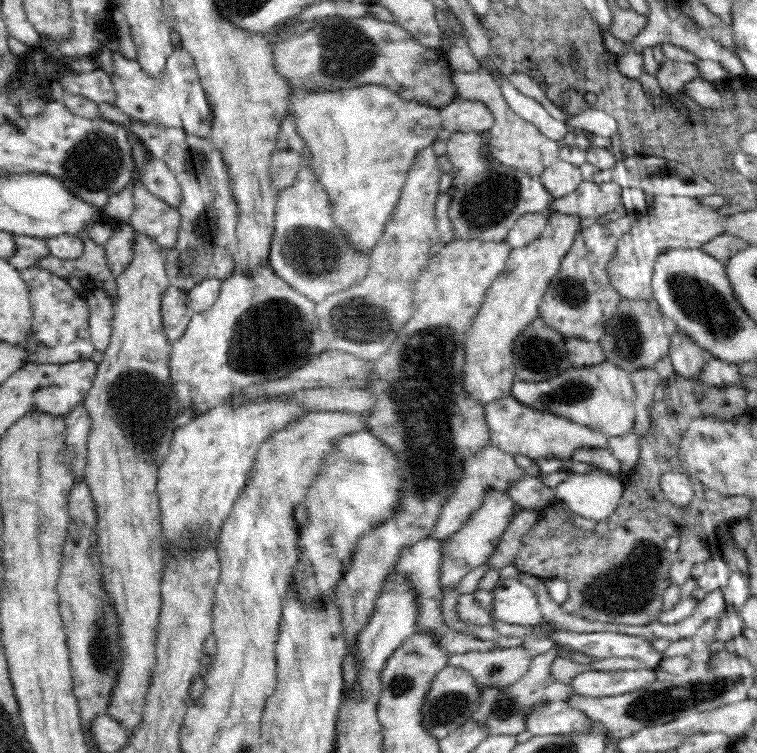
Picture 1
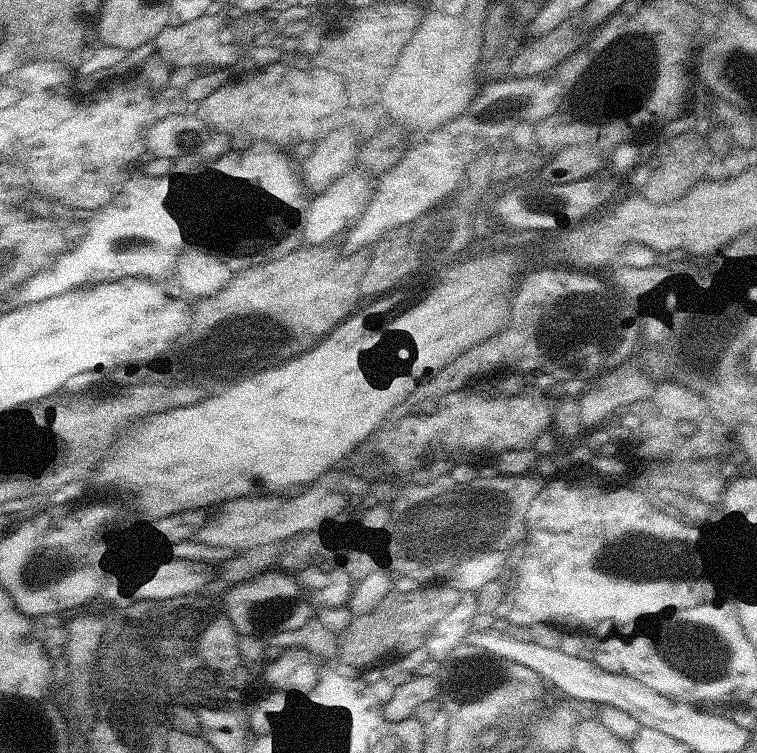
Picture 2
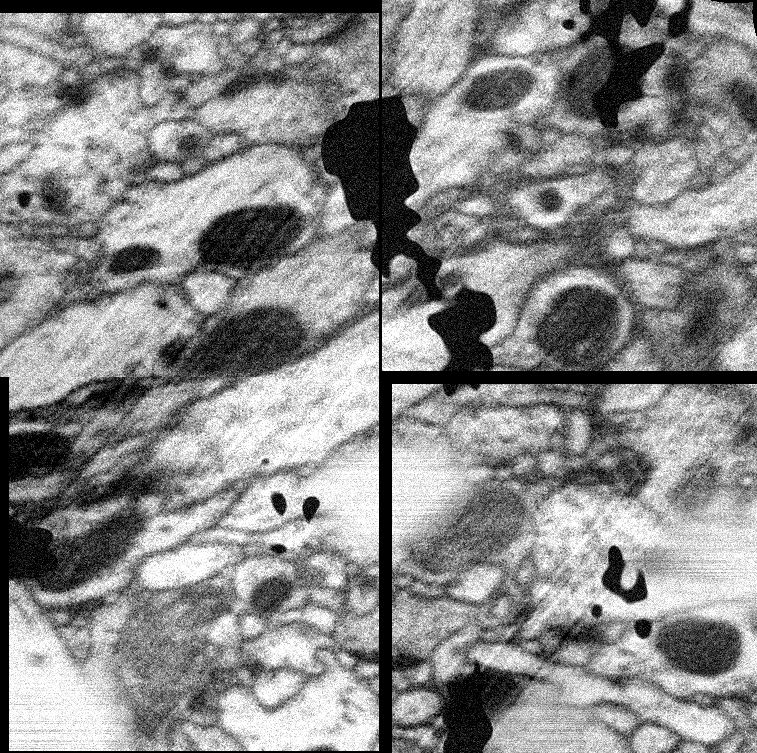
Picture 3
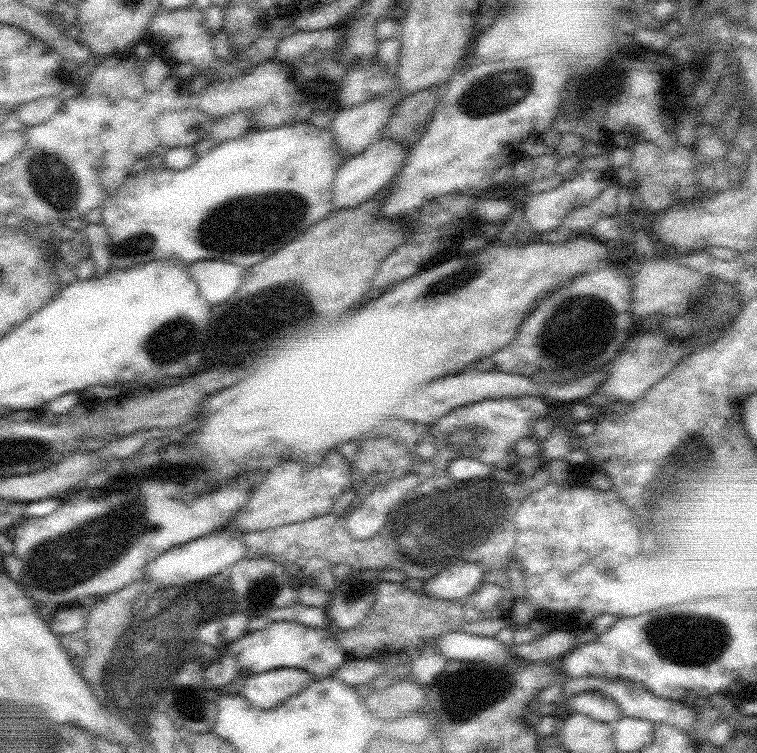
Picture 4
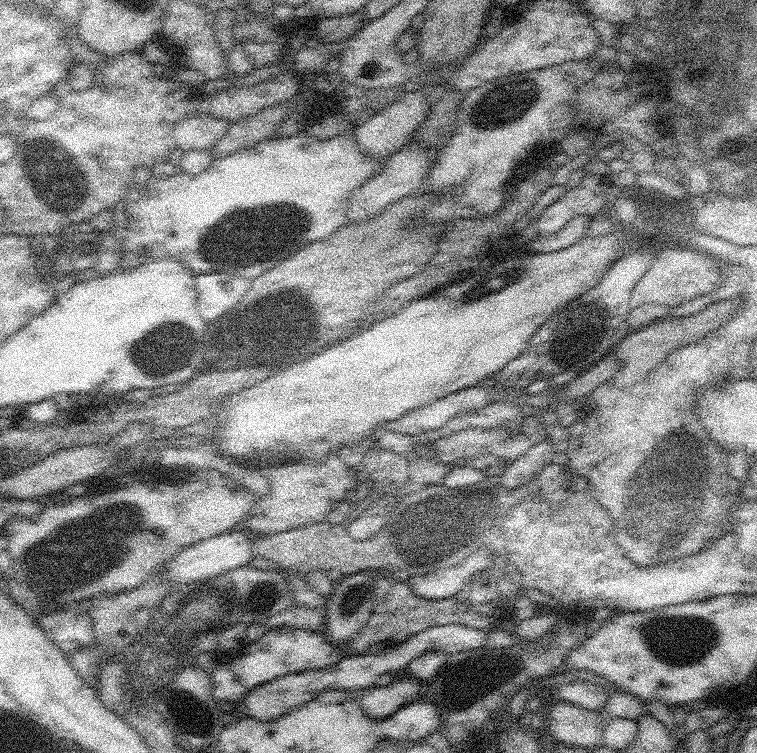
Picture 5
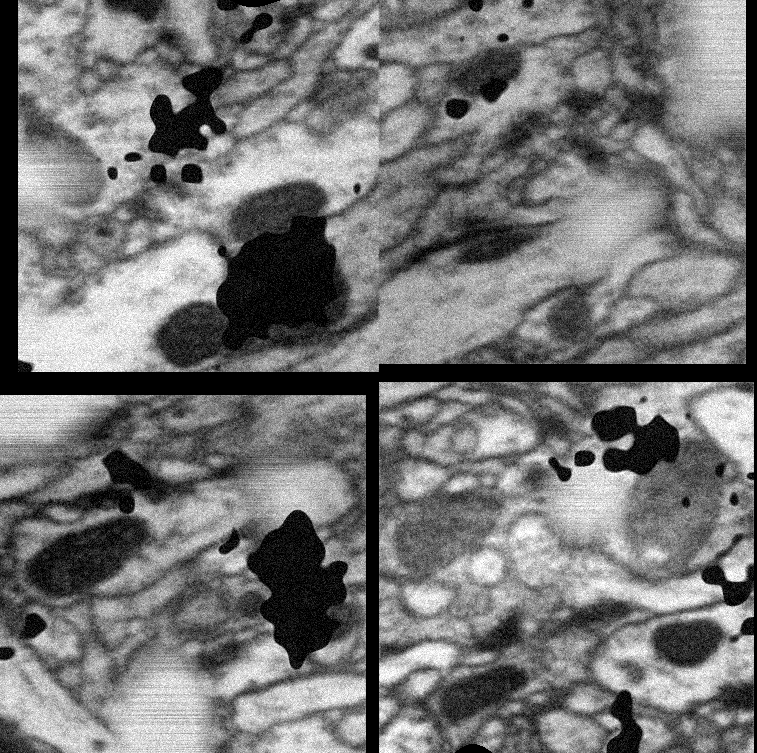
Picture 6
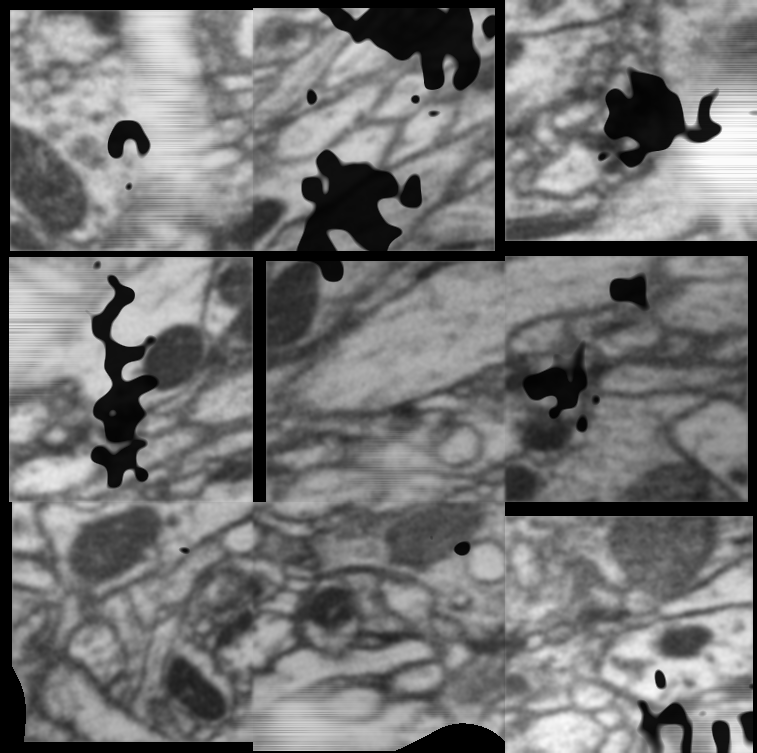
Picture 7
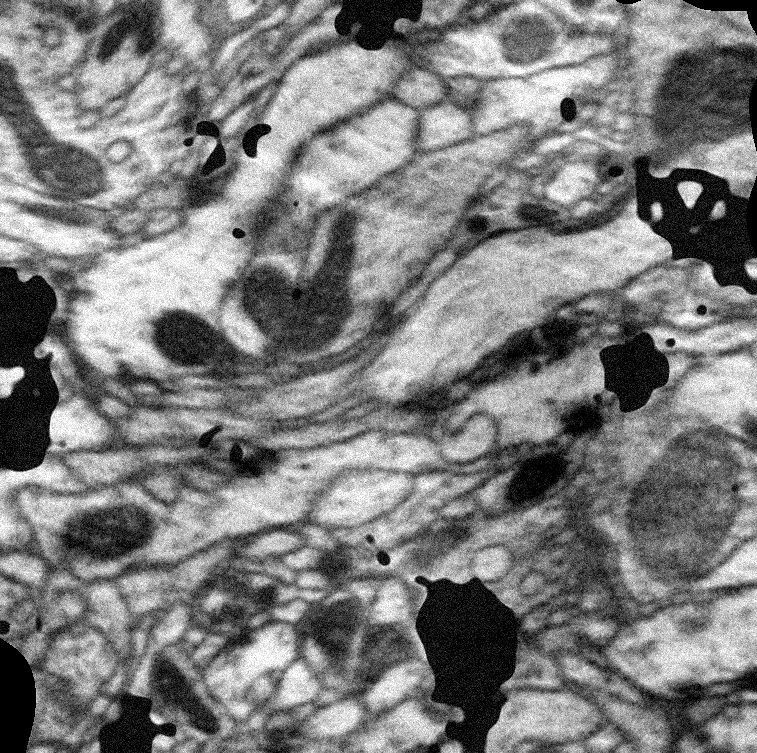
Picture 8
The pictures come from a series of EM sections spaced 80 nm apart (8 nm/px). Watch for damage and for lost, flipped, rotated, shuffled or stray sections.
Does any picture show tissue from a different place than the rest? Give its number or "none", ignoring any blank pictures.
1

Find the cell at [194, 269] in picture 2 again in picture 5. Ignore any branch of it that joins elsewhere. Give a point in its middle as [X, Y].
[216, 294]

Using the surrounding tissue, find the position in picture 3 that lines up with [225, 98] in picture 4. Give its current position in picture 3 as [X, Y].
[225, 110]

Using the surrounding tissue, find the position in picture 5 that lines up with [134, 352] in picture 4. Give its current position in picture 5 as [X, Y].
[124, 360]

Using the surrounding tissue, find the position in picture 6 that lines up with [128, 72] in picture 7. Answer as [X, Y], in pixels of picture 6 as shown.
[162, 67]

